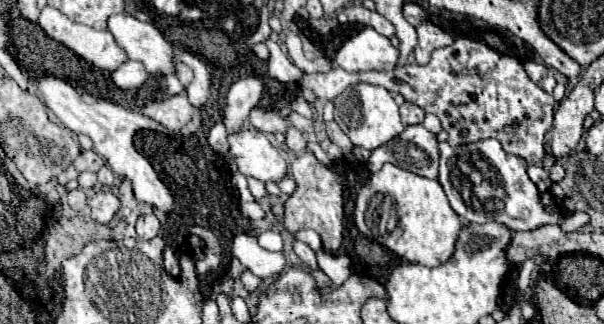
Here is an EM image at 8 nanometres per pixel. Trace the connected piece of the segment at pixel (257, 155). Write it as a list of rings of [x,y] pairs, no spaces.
[[[246,128],[240,134],[228,136],[228,142],[230,152],[236,158],[236,166],[244,176],[252,176],[264,184],[286,178],[286,160],[262,132]]]

